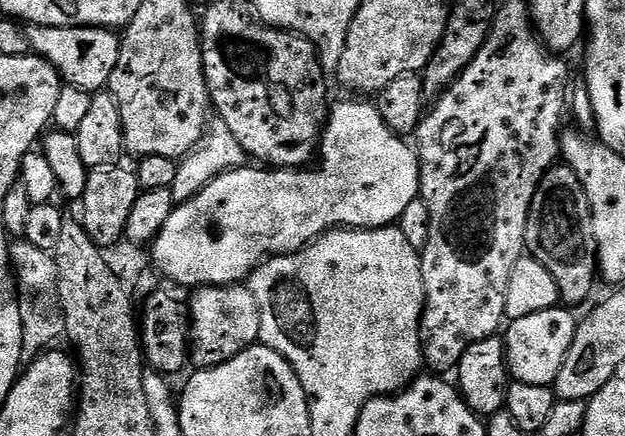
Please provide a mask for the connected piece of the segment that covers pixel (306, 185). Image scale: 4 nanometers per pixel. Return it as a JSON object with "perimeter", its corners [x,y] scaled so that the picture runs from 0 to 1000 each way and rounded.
{"perimeter":[[[562,220],[557,234],[542,234],[538,243],[534,236],[528,245],[523,266],[523,287],[517,291],[507,353],[512,365],[517,360],[517,374],[512,376],[510,390],[498,390],[499,385],[416,385],[408,376],[390,376],[350,399],[328,431],[315,438],[302,461],[285,466],[278,486],[270,495],[270,507],[266,509],[264,523],[258,523],[253,546],[245,557],[250,601],[246,601],[246,608],[258,622],[259,635],[275,649],[301,661],[382,651],[390,642],[400,640],[402,624],[414,612],[416,601],[424,601],[442,583],[469,583],[472,576],[482,573],[485,567],[493,564],[494,557],[502,555],[504,548],[512,546],[514,539],[522,537],[525,528],[538,523],[602,528],[605,518],[622,518],[637,511],[642,486],[648,486],[650,472],[661,468],[661,459],[672,452],[670,358],[666,337],[650,314],[632,307],[626,298],[598,232],[573,234],[568,220]]]}

